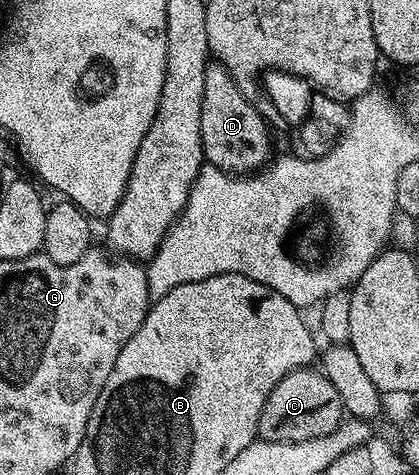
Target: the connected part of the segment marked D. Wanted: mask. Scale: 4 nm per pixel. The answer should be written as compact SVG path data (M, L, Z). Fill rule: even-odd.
M219 63L208 64L202 90L202 151L207 164L229 175L251 175L265 168L273 156L268 125L240 89L241 82L232 78L228 68Z

